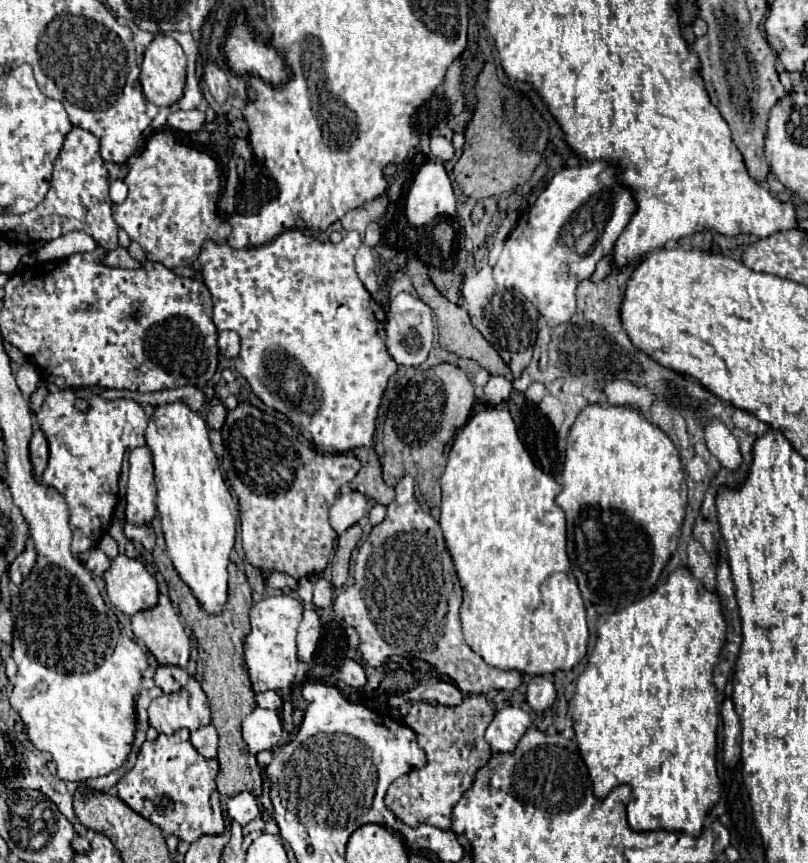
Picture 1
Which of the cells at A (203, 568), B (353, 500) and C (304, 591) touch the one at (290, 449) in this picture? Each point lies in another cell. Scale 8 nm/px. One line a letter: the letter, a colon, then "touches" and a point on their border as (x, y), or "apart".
A: touches (230, 489)
B: touches (330, 508)
C: touches (309, 575)

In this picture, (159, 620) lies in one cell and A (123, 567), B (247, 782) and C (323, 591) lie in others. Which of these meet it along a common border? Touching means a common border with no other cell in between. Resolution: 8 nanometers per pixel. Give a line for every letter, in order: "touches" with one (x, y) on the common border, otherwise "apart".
A: touches (146, 609)
B: touches (178, 614)
C: apart

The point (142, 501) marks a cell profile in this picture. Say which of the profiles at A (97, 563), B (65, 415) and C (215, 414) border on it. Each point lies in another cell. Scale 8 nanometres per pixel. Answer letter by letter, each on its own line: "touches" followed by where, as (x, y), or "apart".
A: apart
B: touches (137, 446)
C: apart

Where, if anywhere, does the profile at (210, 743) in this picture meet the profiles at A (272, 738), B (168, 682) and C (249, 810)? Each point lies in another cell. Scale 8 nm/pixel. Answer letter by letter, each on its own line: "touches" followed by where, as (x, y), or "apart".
A: apart
B: apart
C: apart

